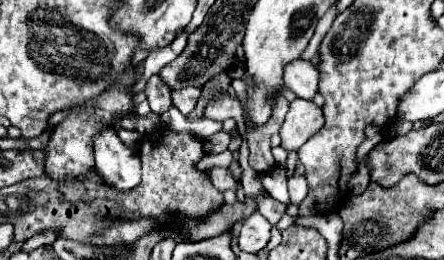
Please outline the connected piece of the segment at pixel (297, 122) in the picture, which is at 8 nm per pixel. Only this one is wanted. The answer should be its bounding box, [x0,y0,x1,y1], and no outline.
[282,98,324,150]

